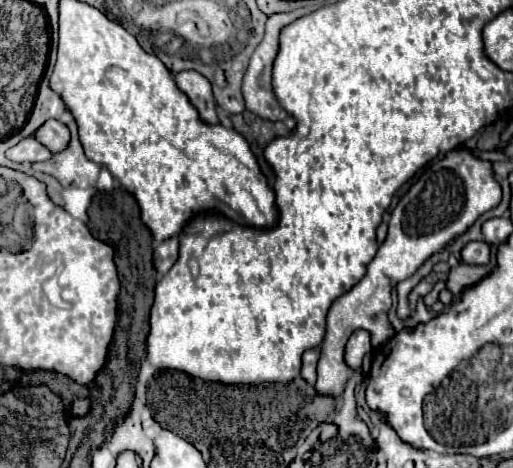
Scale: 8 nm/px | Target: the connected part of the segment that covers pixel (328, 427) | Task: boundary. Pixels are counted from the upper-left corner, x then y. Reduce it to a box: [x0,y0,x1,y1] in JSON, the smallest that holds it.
[315,421,339,443]

